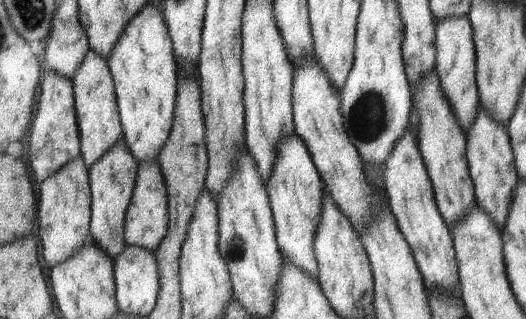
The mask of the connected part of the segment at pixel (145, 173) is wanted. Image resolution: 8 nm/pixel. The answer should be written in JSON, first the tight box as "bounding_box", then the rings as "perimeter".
{"bounding_box":[125,160,169,254],"perimeter":[[[158,160],[142,163],[139,168],[137,188],[133,194],[133,202],[129,206],[129,214],[126,215],[125,240],[130,247],[140,247],[156,254],[169,234],[169,193]]]}

